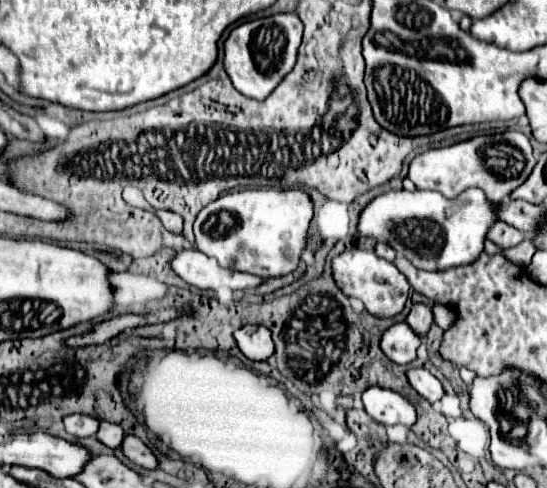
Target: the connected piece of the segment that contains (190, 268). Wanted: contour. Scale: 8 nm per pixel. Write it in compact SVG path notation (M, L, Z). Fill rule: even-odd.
M181 251L177 257L171 261L173 271L189 285L197 289L209 289L217 291L219 287L229 287L233 291L245 291L245 289L255 289L263 285L267 279L257 277L253 273L243 273L243 271L233 271L221 267L217 261L209 259L201 251Z

